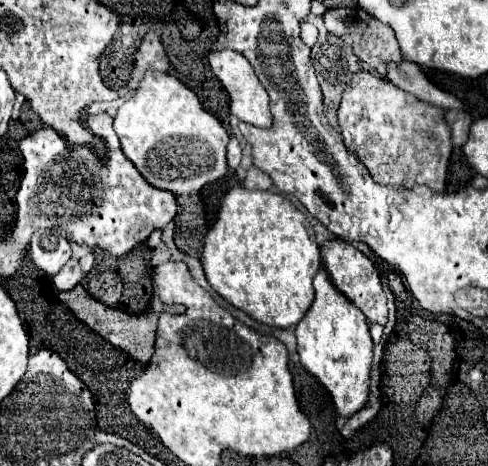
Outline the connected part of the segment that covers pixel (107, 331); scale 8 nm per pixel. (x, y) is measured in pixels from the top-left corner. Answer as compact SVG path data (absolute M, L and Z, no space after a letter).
M80 284L74 288L74 290L68 290L68 292L60 292L58 294L60 302L64 302L74 314L78 320L82 320L84 324L88 324L94 332L98 332L102 338L106 338L110 344L114 344L116 348L128 352L132 358L140 360L140 362L150 362L152 354L154 354L154 342L156 342L156 324L158 324L158 314L162 310L162 304L160 300L154 296L152 302L150 302L150 310L142 316L130 316L128 312L124 310L114 310L114 308L108 308L104 306L102 302L94 300Z

